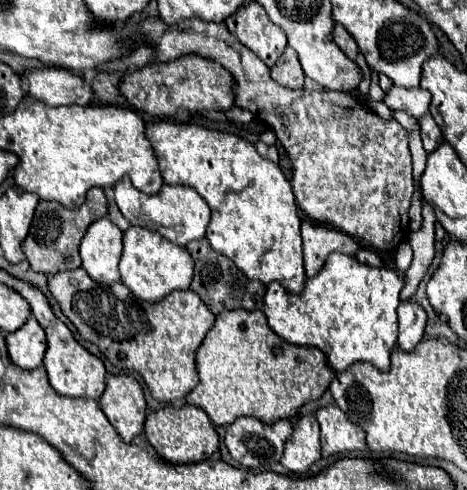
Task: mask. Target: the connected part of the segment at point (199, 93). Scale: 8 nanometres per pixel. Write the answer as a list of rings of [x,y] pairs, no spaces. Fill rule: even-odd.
[[[192,54],[180,56],[164,64],[158,62],[148,64],[130,74],[124,74],[120,82],[120,92],[136,110],[144,110],[146,114],[158,118],[174,116],[180,108],[188,112],[202,112],[202,110],[230,110],[234,106],[230,74],[214,60]]]

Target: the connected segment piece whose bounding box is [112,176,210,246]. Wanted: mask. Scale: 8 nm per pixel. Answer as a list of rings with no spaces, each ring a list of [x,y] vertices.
[[[124,176],[114,184],[114,200],[124,214],[124,218],[134,226],[146,226],[148,230],[160,232],[174,244],[186,246],[190,240],[200,240],[206,236],[206,226],[210,222],[210,208],[206,200],[190,186],[172,186],[164,184],[158,194],[144,194],[132,186],[130,178]]]

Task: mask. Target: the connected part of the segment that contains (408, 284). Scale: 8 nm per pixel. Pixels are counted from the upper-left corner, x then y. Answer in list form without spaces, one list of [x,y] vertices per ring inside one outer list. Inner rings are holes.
[[[428,202],[422,206],[422,226],[410,234],[410,246],[414,250],[414,260],[404,274],[404,288],[400,292],[400,300],[410,300],[426,274],[432,258],[434,258],[434,222],[436,216],[428,208]]]

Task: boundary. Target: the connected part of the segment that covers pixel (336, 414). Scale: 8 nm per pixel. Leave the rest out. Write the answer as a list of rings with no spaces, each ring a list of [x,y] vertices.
[[[336,404],[318,408],[316,420],[320,424],[320,446],[324,458],[332,454],[366,450],[366,434],[358,424],[352,424]]]

